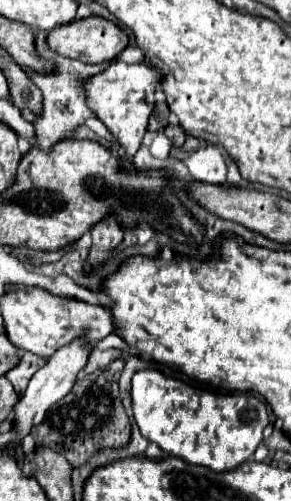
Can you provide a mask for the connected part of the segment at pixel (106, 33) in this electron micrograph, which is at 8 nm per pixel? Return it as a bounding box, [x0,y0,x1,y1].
[46,16,128,64]

